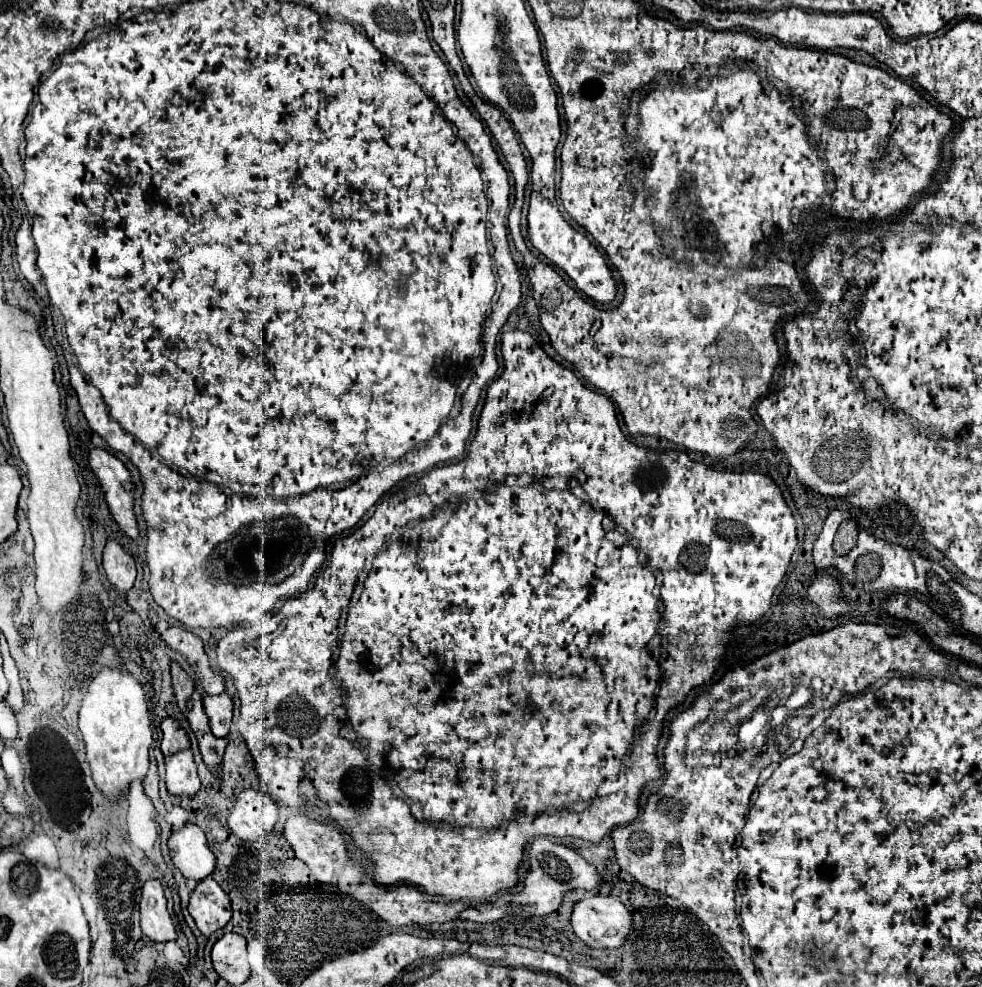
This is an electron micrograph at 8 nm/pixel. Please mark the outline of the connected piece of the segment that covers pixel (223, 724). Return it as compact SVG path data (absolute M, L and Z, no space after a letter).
M227 693L209 697L203 697L203 709L209 717L209 727L215 733L215 737L227 737L229 733L229 725L231 725L231 697Z

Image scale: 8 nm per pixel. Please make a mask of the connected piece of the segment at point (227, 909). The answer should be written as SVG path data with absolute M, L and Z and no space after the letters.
M207 877L191 893L189 913L195 919L199 931L209 937L213 931L223 929L231 919L231 903L223 889Z

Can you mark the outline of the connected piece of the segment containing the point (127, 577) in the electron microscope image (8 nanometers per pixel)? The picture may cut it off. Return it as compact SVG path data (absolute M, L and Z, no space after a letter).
M109 539L107 545L105 545L105 551L103 551L103 569L107 573L107 579L111 581L111 585L119 593L127 593L133 587L135 575L137 575L135 561L113 539Z

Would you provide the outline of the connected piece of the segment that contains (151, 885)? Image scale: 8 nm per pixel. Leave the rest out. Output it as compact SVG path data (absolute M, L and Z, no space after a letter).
M147 881L141 893L141 931L157 943L177 939L173 921L167 911L167 901L159 881Z

